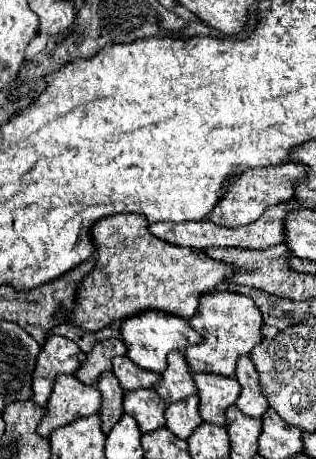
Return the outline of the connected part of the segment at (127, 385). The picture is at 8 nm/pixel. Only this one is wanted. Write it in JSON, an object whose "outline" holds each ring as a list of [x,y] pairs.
{"outline":[[[115,357],[113,359],[113,375],[119,379],[119,383],[125,391],[153,387],[153,383],[157,383],[159,377],[161,377],[159,373],[151,373],[151,371],[137,367],[127,357]]]}

